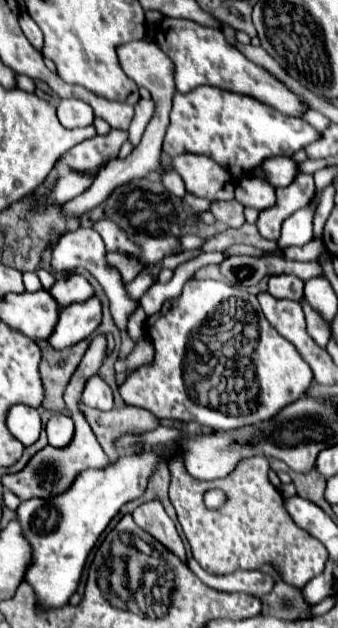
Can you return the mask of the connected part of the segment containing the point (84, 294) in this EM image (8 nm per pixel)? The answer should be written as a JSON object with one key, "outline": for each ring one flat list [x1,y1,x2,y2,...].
{"outline":[[67,274,65,278,59,278,49,292,57,298,59,306,65,306,93,296,93,286,87,282,87,278,79,274]]}

